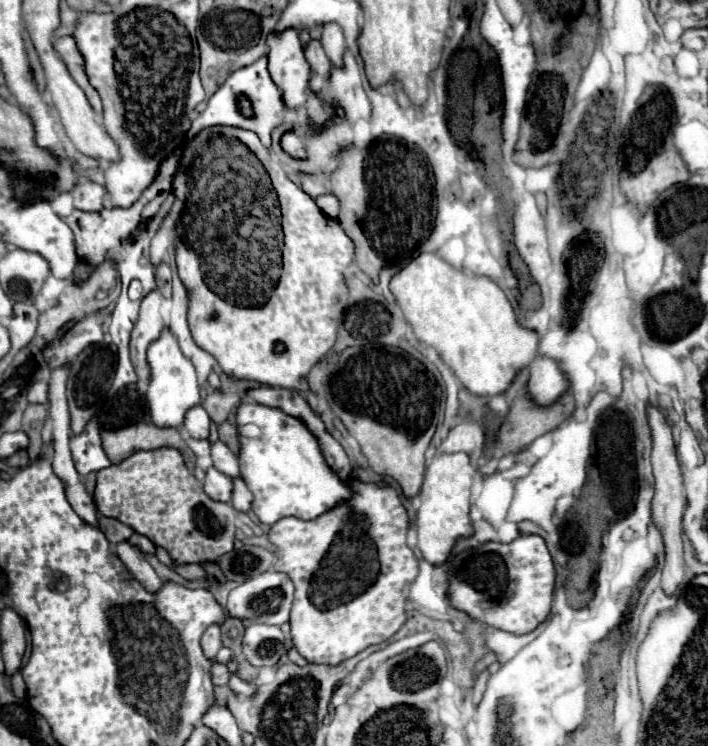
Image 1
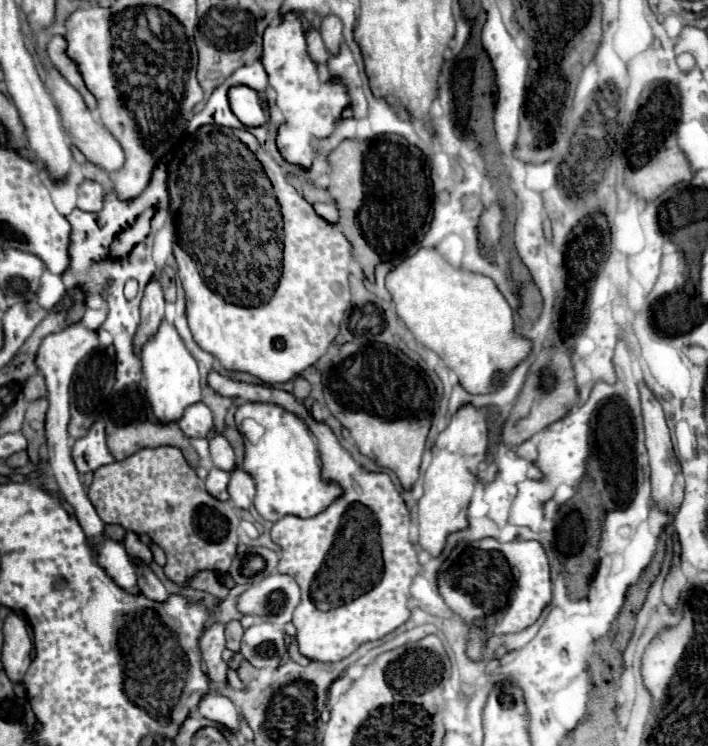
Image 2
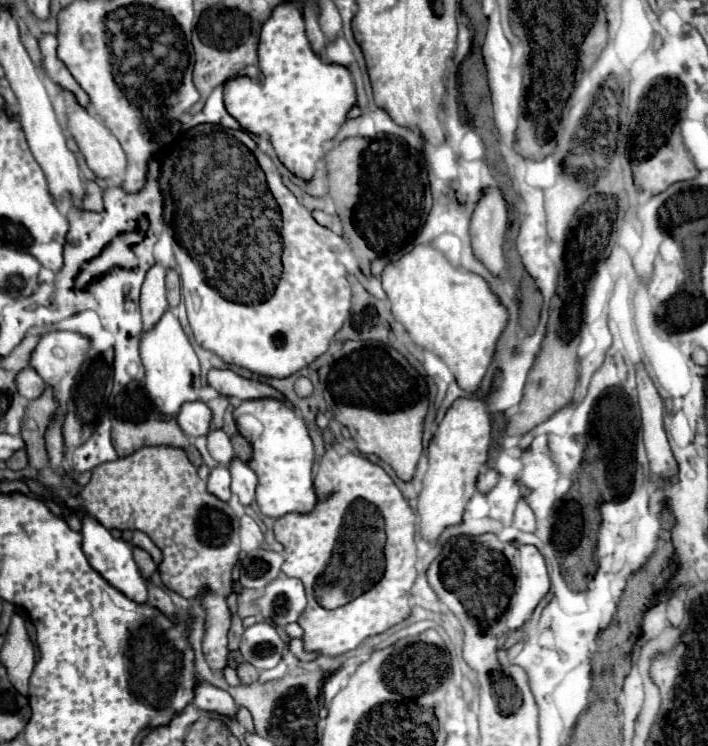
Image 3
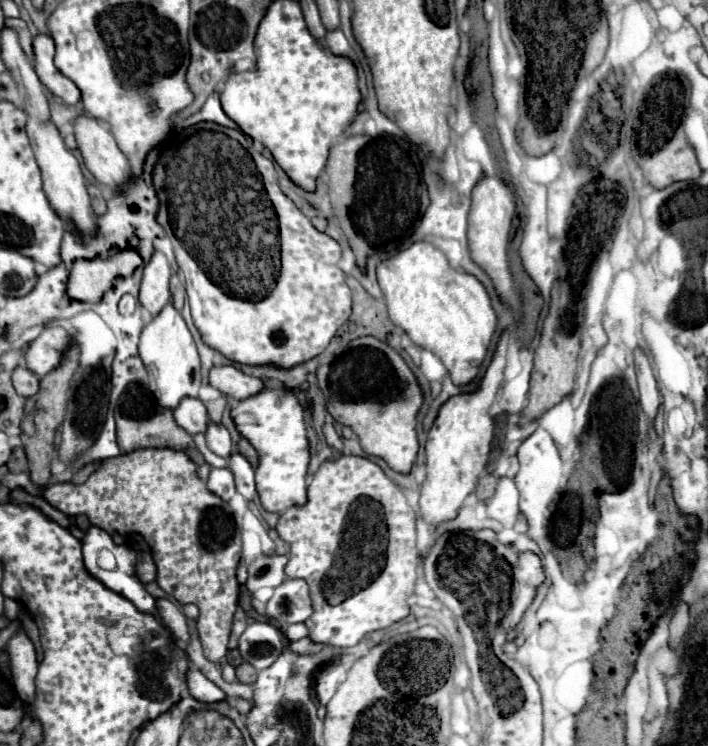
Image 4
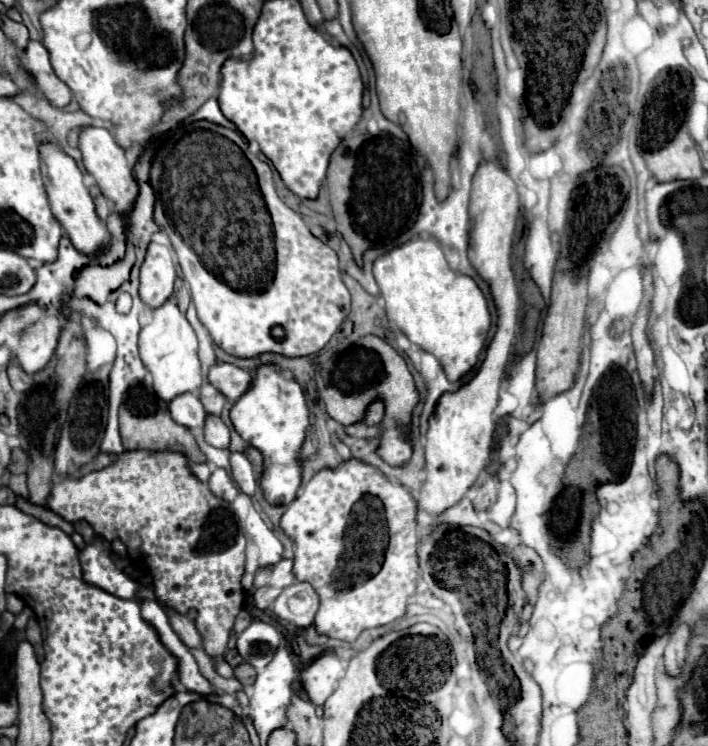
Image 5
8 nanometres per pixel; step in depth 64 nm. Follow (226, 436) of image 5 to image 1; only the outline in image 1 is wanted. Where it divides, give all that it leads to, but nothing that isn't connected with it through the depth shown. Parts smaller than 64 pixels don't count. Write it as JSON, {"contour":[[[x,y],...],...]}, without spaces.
{"contour":[[[220,440],[212,444],[212,462],[214,462],[214,468],[220,470],[226,476],[230,476],[230,478],[238,478],[240,476],[236,456],[228,450],[226,444],[220,444]]]}

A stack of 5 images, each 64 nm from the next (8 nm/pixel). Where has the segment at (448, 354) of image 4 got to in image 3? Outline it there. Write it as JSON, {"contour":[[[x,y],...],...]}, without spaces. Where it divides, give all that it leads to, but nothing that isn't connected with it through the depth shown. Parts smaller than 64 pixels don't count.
{"contour":[[[420,244],[412,252],[404,254],[400,260],[390,262],[384,268],[382,286],[392,304],[394,318],[408,330],[410,338],[418,346],[438,354],[442,358],[442,362],[450,368],[450,372],[454,374],[454,378],[462,390],[466,390],[470,394],[476,392],[482,384],[482,378],[484,378],[488,366],[494,360],[500,334],[504,332],[504,328],[508,324],[508,310],[500,302],[500,298],[490,290],[490,284],[478,274],[454,268],[444,258],[444,254],[438,252],[436,248],[432,248],[428,244]]]}

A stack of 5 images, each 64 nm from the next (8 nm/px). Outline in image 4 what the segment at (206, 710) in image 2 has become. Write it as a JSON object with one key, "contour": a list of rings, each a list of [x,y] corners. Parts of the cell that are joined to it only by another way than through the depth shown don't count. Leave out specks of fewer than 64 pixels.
{"contour":[[[188,670],[188,688],[190,688],[190,694],[192,694],[198,702],[212,704],[212,702],[222,702],[222,700],[226,700],[226,694],[224,694],[216,684],[212,684],[202,672]]]}

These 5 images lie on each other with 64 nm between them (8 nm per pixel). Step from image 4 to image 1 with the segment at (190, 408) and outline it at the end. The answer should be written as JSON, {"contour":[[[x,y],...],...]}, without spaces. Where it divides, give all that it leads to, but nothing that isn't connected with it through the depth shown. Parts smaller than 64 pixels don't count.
{"contour":[[[202,406],[192,408],[192,412],[188,412],[188,416],[184,420],[184,428],[190,432],[192,438],[206,440],[210,434],[210,418],[208,418],[206,410]]]}

